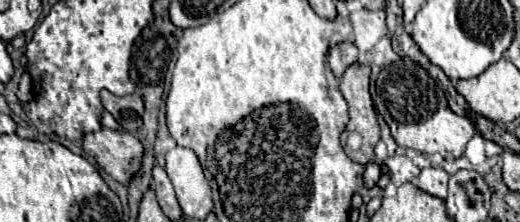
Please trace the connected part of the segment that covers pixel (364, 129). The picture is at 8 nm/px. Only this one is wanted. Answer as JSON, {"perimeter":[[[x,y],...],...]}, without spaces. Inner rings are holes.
{"perimeter":[[[355,62],[345,70],[345,74],[341,78],[341,84],[339,84],[339,90],[341,90],[341,94],[343,94],[343,98],[347,100],[347,106],[349,106],[349,122],[347,122],[347,126],[341,134],[341,146],[353,162],[363,164],[363,166],[373,160],[373,150],[375,150],[375,144],[379,140],[377,114],[375,114],[371,94],[369,94],[369,74],[371,74],[369,66]]]}

